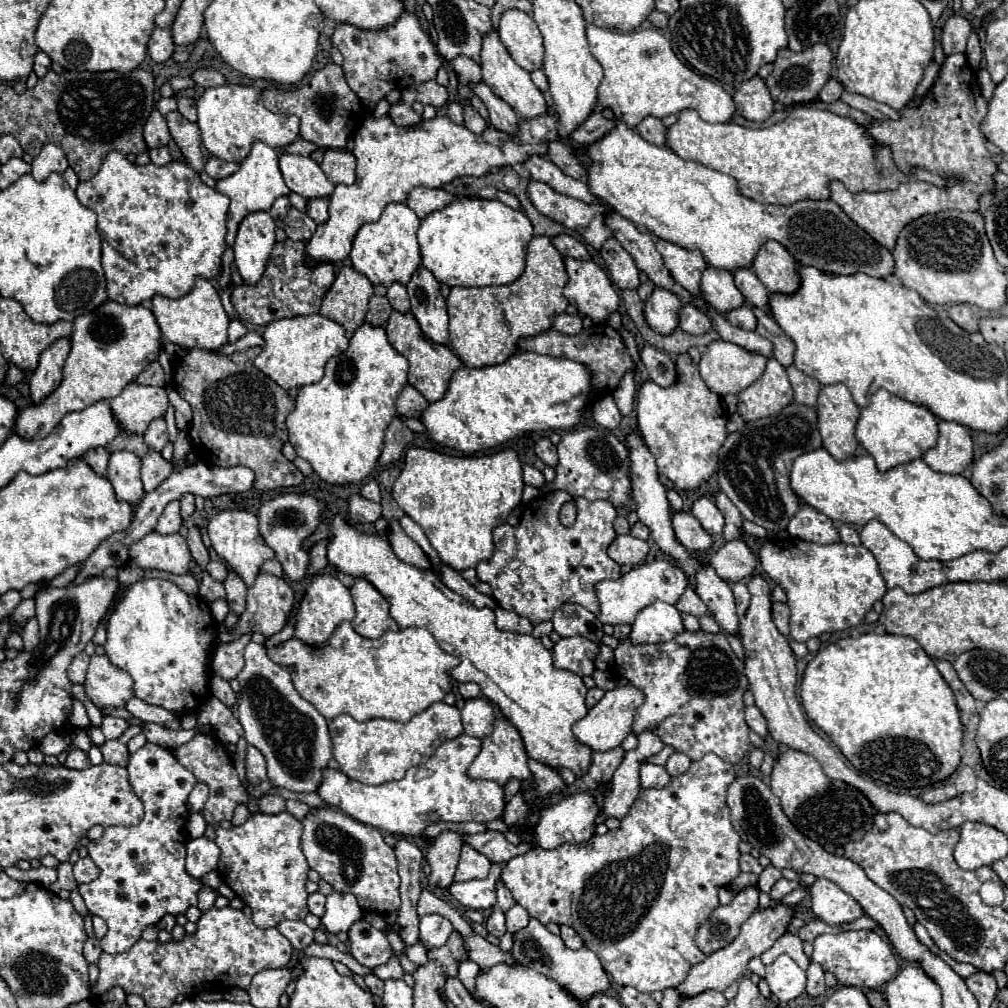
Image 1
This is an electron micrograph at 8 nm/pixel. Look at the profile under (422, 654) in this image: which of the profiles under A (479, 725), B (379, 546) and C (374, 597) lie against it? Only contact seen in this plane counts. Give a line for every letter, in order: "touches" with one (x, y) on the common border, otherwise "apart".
A: apart
B: touches (439, 647)
C: touches (370, 637)

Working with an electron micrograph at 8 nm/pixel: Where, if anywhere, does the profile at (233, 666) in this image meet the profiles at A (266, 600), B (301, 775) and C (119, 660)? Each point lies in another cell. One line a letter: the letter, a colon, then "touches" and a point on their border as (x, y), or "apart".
A: touches (233, 640)
B: touches (243, 659)
C: touches (209, 666)

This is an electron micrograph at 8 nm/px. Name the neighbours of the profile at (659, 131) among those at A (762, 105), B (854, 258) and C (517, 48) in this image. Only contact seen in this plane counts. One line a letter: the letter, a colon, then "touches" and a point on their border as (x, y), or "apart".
A: apart
B: touches (645, 139)
C: apart

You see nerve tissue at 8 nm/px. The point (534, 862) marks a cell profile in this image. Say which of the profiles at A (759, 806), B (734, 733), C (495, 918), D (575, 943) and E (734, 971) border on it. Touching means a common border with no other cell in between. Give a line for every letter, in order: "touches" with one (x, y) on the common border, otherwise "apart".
A: touches (729, 810)
B: touches (716, 755)
C: apart
D: touches (575, 931)
E: touches (689, 969)

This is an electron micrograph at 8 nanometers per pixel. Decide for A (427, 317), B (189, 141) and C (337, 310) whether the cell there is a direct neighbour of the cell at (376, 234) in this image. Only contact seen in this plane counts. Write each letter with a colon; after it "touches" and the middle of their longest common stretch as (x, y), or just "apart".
A: touches (412, 275)
B: apart
C: touches (361, 273)

